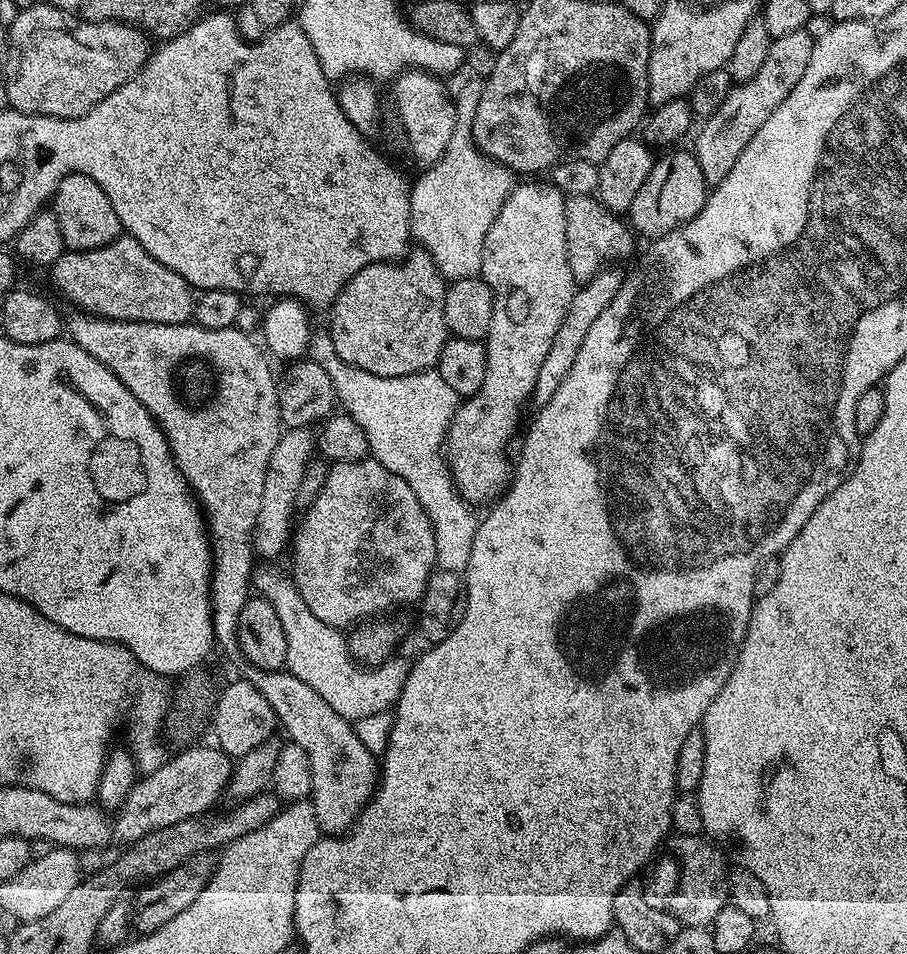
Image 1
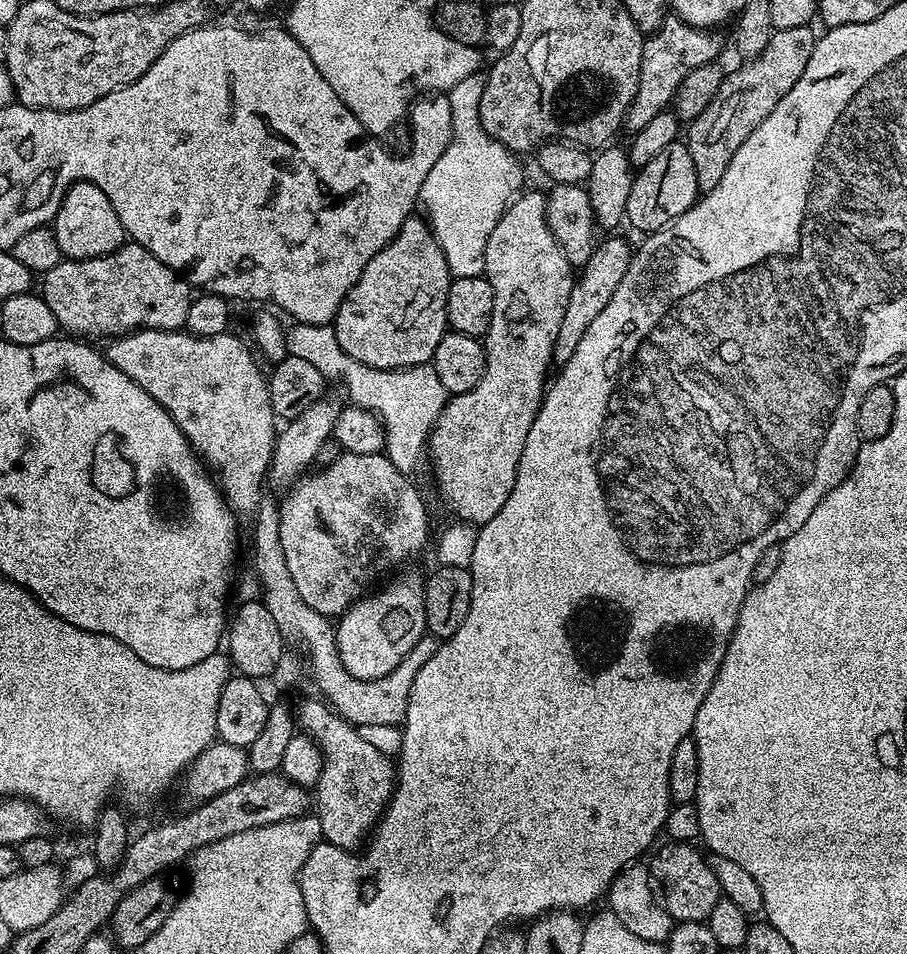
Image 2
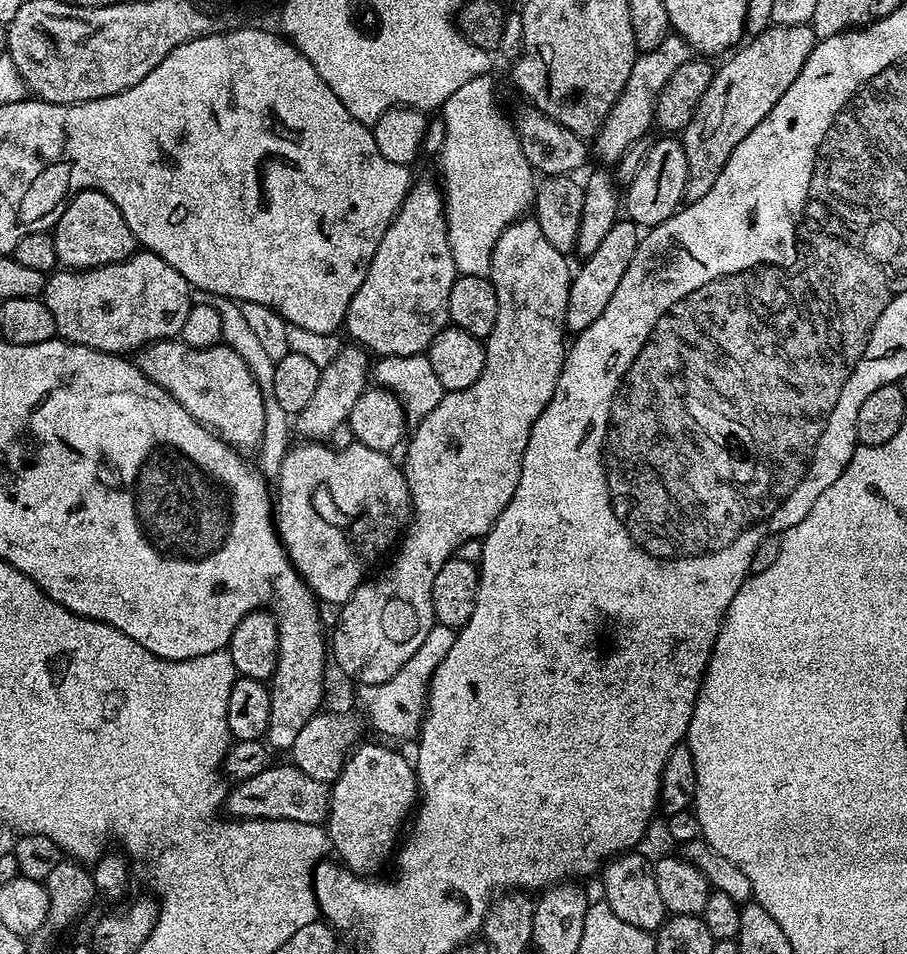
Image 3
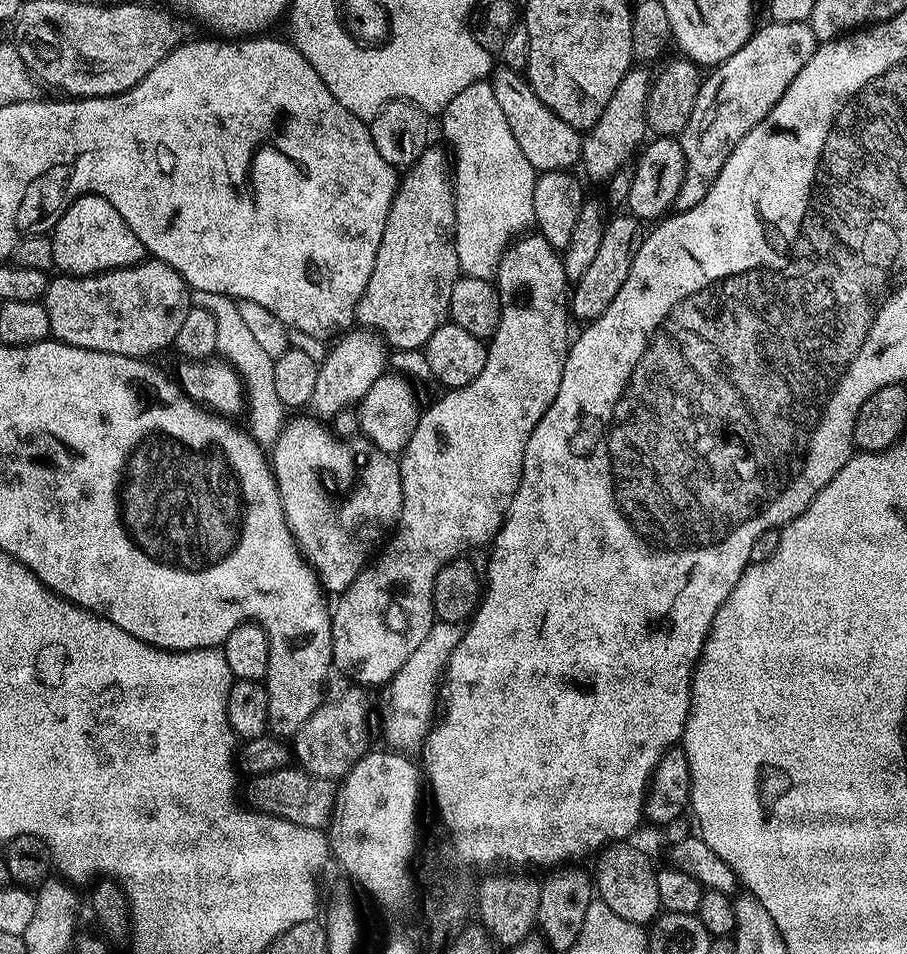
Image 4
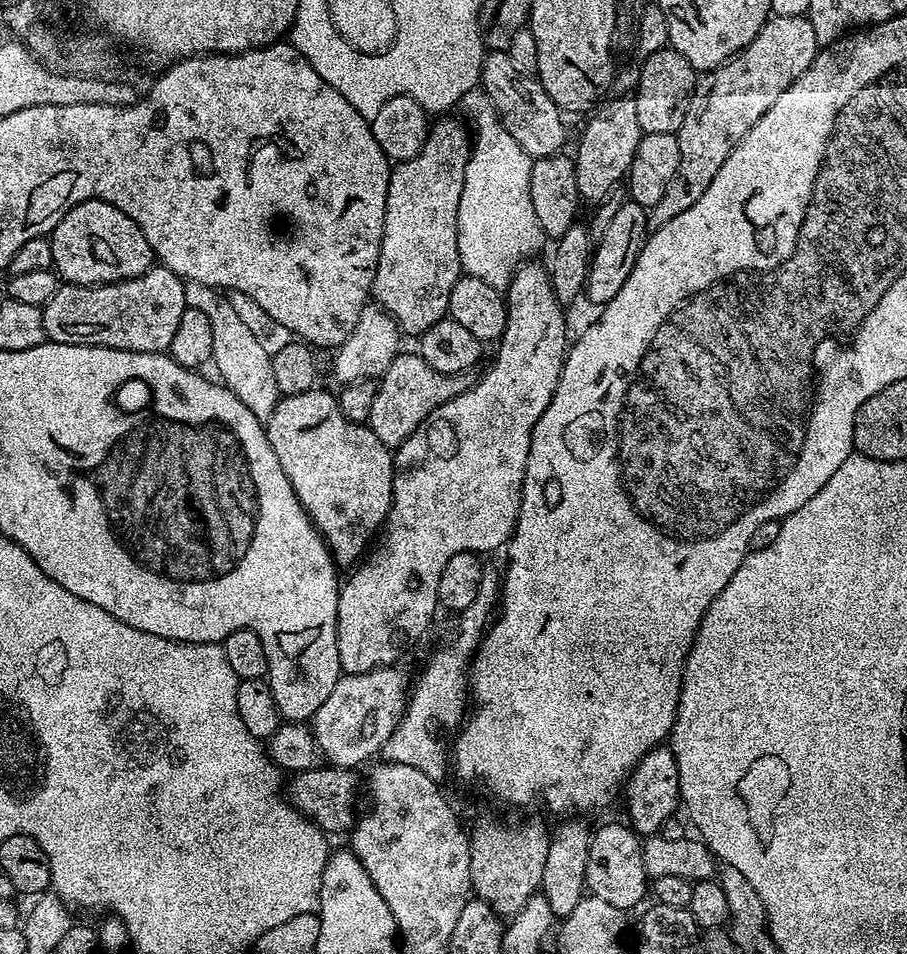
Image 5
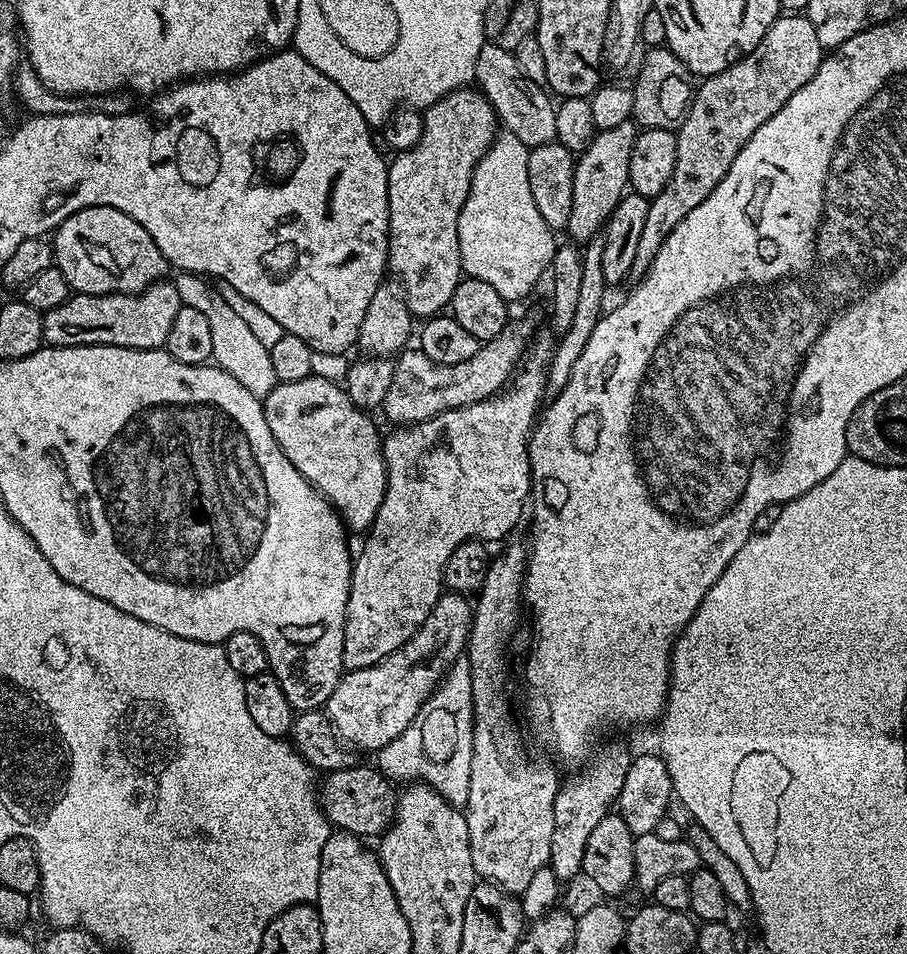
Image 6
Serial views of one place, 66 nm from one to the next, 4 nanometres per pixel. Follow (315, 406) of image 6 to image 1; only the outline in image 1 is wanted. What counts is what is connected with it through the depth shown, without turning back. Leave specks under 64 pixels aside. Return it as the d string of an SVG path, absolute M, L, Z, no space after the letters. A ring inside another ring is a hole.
M371 458L348 460L344 464L333 463L329 470L329 476L326 478L326 486L322 486L322 490L314 498L314 502L307 505L305 512L308 513L301 520L299 517L290 536L290 556L292 552L290 575L296 581L297 590L302 594L302 602L306 602L306 606L310 606L310 610L317 618L322 618L322 622L341 630L348 630L369 618L376 618L387 613L384 611L394 607L395 604L415 605L419 601L420 595L426 590L426 582L437 567L436 548L438 548L438 542L434 538L432 520L426 514L422 502L418 502L418 498L414 498L414 490L410 490L410 486L406 482L402 482L402 478L398 478L398 474L390 474L390 470L386 470L386 466L382 466L377 460Z

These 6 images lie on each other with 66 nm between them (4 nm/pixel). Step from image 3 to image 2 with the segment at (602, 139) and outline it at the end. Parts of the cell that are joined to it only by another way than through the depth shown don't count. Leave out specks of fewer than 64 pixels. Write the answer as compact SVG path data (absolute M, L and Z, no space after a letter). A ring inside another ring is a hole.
M675 14L665 15L659 30L645 39L638 74L638 94L634 94L634 102L630 102L630 110L624 115L625 133L642 130L642 126L649 124L659 112L665 111L673 103L676 91L688 72L720 56L720 40L716 35L715 31L690 26Z

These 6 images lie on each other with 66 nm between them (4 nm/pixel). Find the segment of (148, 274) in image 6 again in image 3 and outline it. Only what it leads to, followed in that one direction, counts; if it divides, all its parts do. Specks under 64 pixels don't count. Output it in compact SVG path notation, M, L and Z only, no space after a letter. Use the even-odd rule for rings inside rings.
M79 192L73 196L64 207L62 218L58 218L52 237L58 250L58 261L68 270L122 262L138 251L136 236L130 226L126 226L126 218L122 218L118 206L101 192Z

